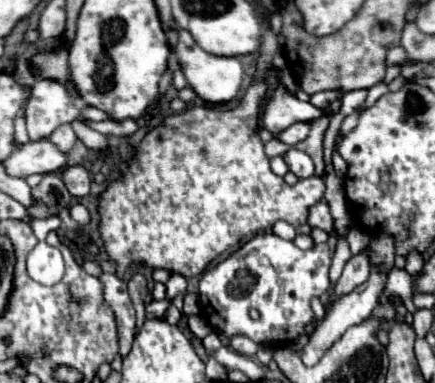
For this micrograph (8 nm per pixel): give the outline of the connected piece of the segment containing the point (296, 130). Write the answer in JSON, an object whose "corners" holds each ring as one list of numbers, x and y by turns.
{"corners":[[294,123,288,129,284,129,282,133,278,133,276,139,288,143,288,145,296,145,300,141,304,141,308,137,308,131,302,131,302,123]]}

